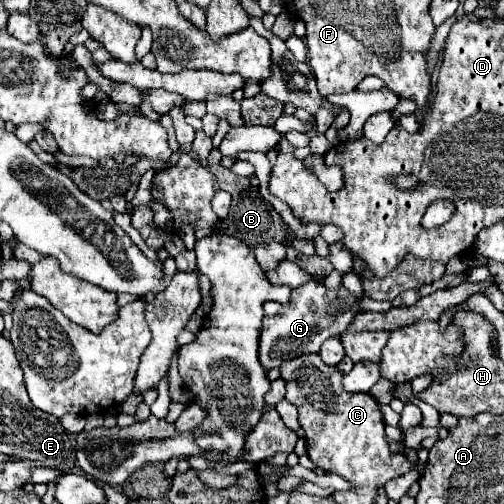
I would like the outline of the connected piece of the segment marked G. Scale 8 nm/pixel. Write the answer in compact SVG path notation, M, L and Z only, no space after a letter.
M309 281L291 293L291 301L285 305L285 313L277 313L271 317L263 317L261 337L259 337L259 361L265 371L273 367L281 367L285 361L297 359L305 353L319 353L321 343L327 337L341 335L349 321L359 313L359 299L351 295L345 287L331 293L323 283Z

